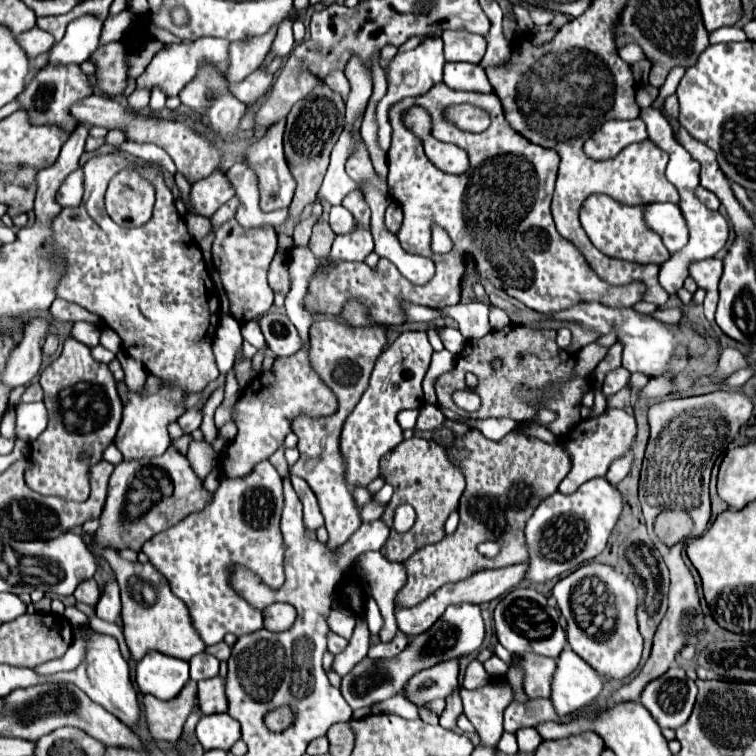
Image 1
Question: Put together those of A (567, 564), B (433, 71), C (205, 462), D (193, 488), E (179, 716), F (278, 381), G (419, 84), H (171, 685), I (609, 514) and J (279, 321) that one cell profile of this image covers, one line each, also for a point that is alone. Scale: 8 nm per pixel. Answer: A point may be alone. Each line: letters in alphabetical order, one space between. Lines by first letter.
A I
B G
C
D
E
F
H
J

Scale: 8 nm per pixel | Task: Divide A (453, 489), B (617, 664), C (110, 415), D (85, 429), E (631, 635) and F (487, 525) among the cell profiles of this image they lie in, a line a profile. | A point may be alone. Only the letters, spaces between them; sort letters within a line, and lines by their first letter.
A
B E
C D
F

